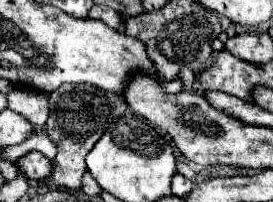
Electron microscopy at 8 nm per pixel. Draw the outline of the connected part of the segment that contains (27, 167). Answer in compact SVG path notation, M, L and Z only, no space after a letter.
M42 152L24 154L22 158L18 158L16 166L18 166L18 170L22 174L26 174L28 178L34 178L34 180L46 178L50 174L50 170L52 170L52 162Z

